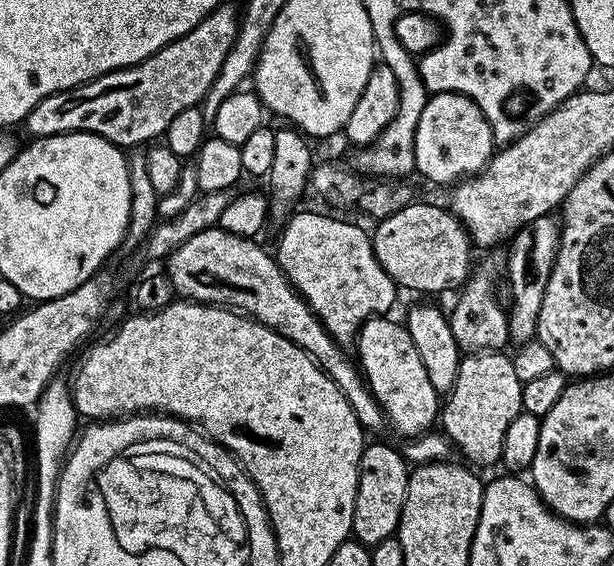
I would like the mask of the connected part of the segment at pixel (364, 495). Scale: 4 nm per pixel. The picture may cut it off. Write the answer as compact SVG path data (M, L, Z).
M369 442L360 458L360 484L354 501L352 535L355 542L375 545L393 538L400 526L402 505L408 492L410 464L399 450L384 443Z

